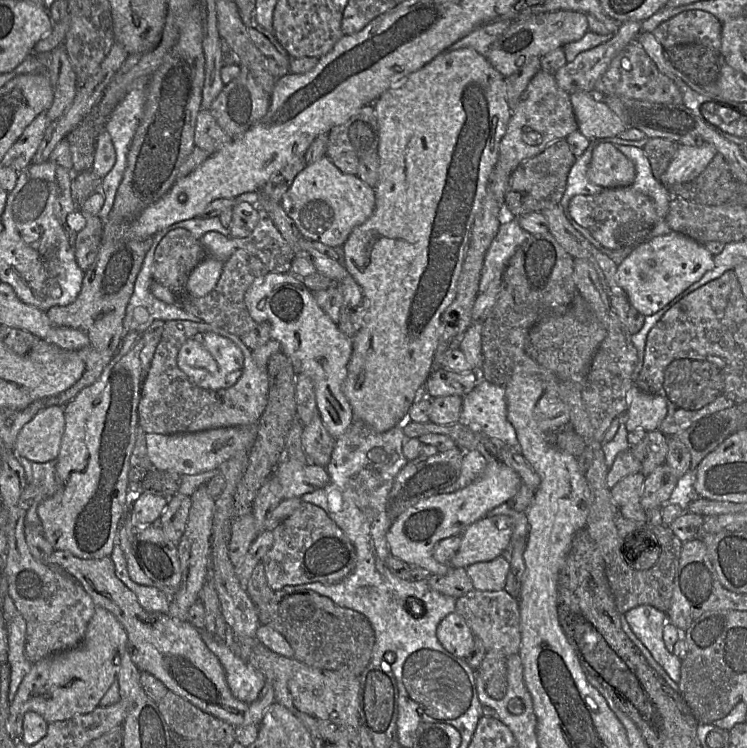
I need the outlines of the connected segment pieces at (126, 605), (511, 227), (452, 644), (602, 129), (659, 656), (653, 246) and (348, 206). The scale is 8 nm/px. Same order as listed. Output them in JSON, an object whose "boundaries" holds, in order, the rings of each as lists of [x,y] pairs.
{"boundaries":[[[[54,550],[48,562],[63,568],[83,586],[97,607],[108,610],[117,618],[127,633],[127,651],[140,672],[150,673],[168,690],[233,727],[244,723],[249,704],[233,696],[225,671],[205,644],[200,630],[188,621],[172,618],[168,613],[143,609],[135,593],[116,576],[110,557],[83,559],[68,551]]],[[[504,211],[502,212],[497,234],[491,241],[484,258],[479,293],[484,293],[489,284],[504,272],[511,256],[530,236],[520,227],[517,218],[512,218]]],[[[455,612],[441,620],[436,635],[449,653],[464,660],[471,654],[475,644],[475,636],[470,627]]],[[[589,92],[569,94],[577,130],[591,139],[615,137],[626,128],[598,95]]],[[[644,604],[627,611],[625,618],[634,634],[650,651],[653,658],[673,681],[678,683],[682,660],[669,652],[663,641],[664,625],[668,622],[667,614],[651,605]]],[[[670,231],[667,234],[656,236],[634,248],[617,265],[616,282],[624,290],[630,304],[642,315],[648,316],[662,309],[673,298],[698,281],[713,267],[713,255],[707,250],[705,245],[681,233]]],[[[326,155],[306,167],[295,177],[280,201],[302,237],[330,247],[342,246],[352,230],[364,223],[375,209],[374,189],[357,175],[342,173]]]]}

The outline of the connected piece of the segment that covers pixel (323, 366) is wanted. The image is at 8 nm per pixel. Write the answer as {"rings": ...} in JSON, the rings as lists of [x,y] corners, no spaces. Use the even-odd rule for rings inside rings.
{"rings":[[[269,271],[247,289],[244,301],[256,323],[270,324],[270,337],[281,344],[282,351],[289,358],[295,373],[304,374],[312,380],[318,412],[328,433],[335,439],[344,435],[355,420],[351,405],[342,391],[342,384],[347,376],[347,365],[352,355],[352,339],[342,333],[338,324],[319,307],[303,279],[292,273]]]}

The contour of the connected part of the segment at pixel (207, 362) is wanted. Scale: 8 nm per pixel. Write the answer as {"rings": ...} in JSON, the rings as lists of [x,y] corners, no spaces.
{"rings":[[[165,321],[161,340],[142,382],[141,400],[138,405],[139,426],[146,434],[170,435],[256,425],[267,406],[268,392],[267,369],[256,365],[252,351],[239,336],[205,322]]]}

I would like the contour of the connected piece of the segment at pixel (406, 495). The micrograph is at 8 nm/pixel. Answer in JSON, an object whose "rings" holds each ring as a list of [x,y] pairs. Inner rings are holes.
{"rings":[[[456,447],[445,452],[438,452],[433,456],[420,456],[408,461],[396,475],[388,494],[386,510],[389,517],[395,520],[420,500],[438,495],[445,488],[454,484],[459,478],[464,454],[463,450]]]}

